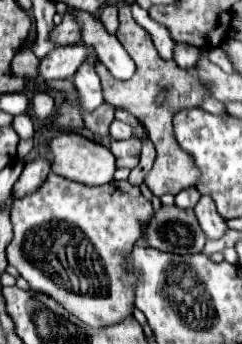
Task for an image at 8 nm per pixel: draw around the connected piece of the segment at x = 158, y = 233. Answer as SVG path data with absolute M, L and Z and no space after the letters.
M163 206L153 212L145 234L147 244L161 252L195 254L205 246L205 232L201 230L191 208L181 210L177 206Z

